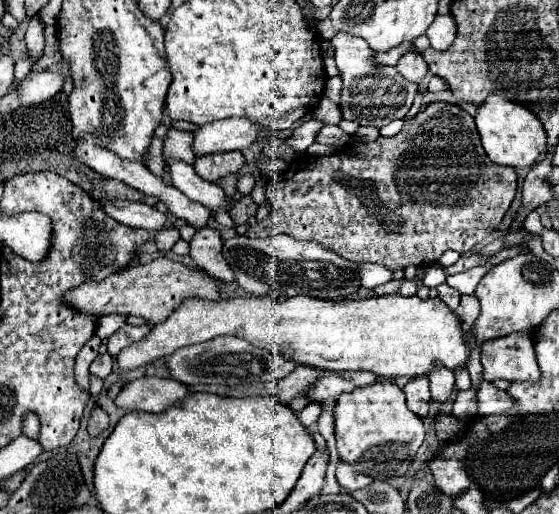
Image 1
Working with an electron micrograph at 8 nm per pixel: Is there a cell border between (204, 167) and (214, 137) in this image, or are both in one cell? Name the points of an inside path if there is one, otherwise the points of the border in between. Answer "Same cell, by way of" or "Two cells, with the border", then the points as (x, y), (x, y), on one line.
Two cells, with the border (196, 157), (204, 157), (205, 155), (214, 155), (215, 153), (226, 153), (229, 151), (242, 151)

